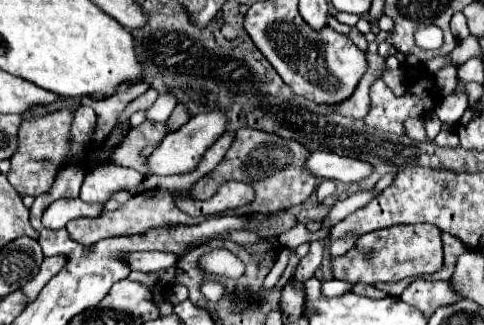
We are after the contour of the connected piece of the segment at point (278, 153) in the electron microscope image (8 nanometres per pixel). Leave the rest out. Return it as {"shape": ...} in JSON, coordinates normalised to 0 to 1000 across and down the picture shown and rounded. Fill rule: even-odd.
{"shape":[[[498,397],[486,403],[486,428],[461,483],[461,495],[419,551],[407,557],[399,575],[407,612],[432,612],[448,594],[448,582],[469,557],[502,557],[523,569],[527,612],[514,631],[514,649],[523,655],[572,655],[585,643],[601,643],[630,612],[651,582],[651,551],[630,532],[626,502],[634,489],[638,465],[622,440],[605,440],[601,428],[572,428],[572,415],[548,415],[539,403],[523,397]]]}

